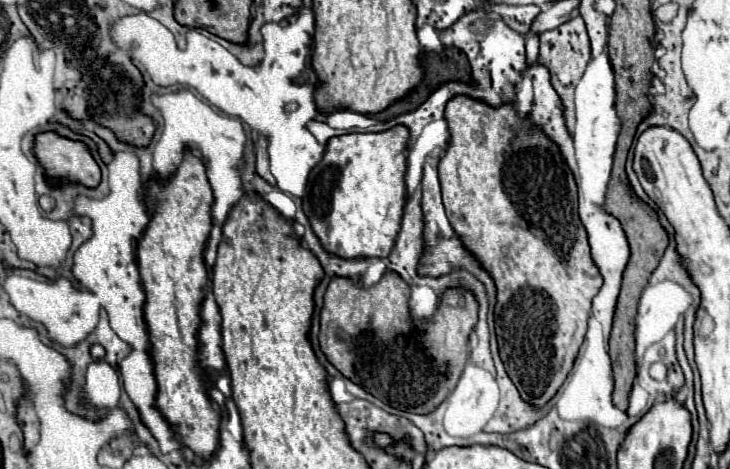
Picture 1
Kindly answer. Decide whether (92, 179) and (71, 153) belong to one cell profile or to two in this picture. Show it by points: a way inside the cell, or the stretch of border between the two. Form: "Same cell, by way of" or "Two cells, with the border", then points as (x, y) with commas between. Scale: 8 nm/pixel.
Same cell, by way of (79, 168)

